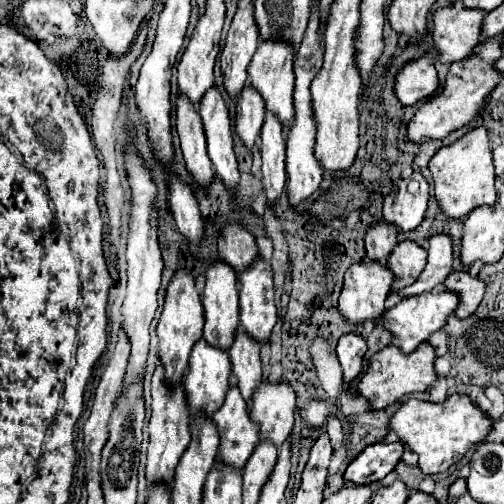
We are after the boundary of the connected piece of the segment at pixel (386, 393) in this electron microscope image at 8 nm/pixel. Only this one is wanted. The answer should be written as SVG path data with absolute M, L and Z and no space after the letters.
M422 342L412 354L402 354L396 346L386 346L368 358L368 368L358 382L358 394L370 402L372 410L382 410L398 404L406 394L426 392L438 380L434 372L434 360L434 348L428 342Z

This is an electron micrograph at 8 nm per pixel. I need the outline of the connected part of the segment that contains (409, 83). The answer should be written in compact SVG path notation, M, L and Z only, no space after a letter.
M428 50L424 56L410 60L396 74L394 94L400 104L414 106L416 102L430 98L438 90L436 74L436 50Z

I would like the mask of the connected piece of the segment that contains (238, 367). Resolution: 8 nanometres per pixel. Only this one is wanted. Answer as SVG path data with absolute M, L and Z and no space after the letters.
M236 332L234 344L230 346L232 370L238 376L238 388L246 402L252 400L256 386L262 382L262 366L260 366L260 344L256 340L248 340L244 332Z

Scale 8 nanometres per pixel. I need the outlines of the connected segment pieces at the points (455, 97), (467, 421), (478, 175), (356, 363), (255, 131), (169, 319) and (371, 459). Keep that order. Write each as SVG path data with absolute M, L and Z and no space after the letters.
M492 38L492 40L484 40L482 44L478 44L476 52L472 52L472 56L468 56L468 60L454 62L450 66L450 72L448 72L440 92L434 94L428 102L424 102L416 110L416 114L406 122L406 138L408 138L408 142L420 144L424 140L442 140L452 130L462 128L464 124L474 120L480 114L486 96L494 90L494 86L502 78L502 74L496 72L490 66L500 56L502 56L502 52L500 52L500 38Z
M452 394L440 404L424 402L410 398L406 400L390 418L388 432L396 434L396 438L408 446L414 454L418 454L418 468L430 476L446 472L454 462L458 462L474 444L486 440L492 428L492 420L484 416L484 412L462 394Z
M484 126L472 128L450 146L442 146L430 160L430 172L434 178L434 194L438 206L448 218L464 220L468 212L472 212L476 206L492 206L496 202L496 174L492 164L488 132Z
M350 332L340 336L336 352L344 370L344 382L350 384L362 370L362 356L366 354L366 342L362 336Z
M246 84L236 100L236 132L248 148L254 146L254 140L258 138L262 124L264 100L260 100L260 94L250 84Z
M180 268L176 270L174 278L170 280L166 288L166 300L162 308L162 316L158 320L158 338L160 338L160 360L166 368L166 380L170 384L176 384L184 378L184 372L188 368L188 358L190 350L196 344L198 338L202 338L202 326L204 326L204 316L202 316L202 302L200 294L196 290L194 276L186 270Z
M380 442L380 444L368 446L360 456L356 456L348 464L348 468L344 472L344 480L352 482L352 484L378 482L388 472L394 470L402 452L404 452L404 446L400 446L400 442L392 442L392 444Z

